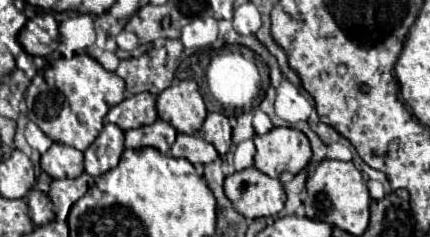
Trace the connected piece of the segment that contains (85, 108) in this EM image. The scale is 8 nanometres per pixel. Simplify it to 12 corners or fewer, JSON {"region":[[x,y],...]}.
{"region":[[92,56],[58,58],[26,90],[28,118],[86,150],[126,84]]}

